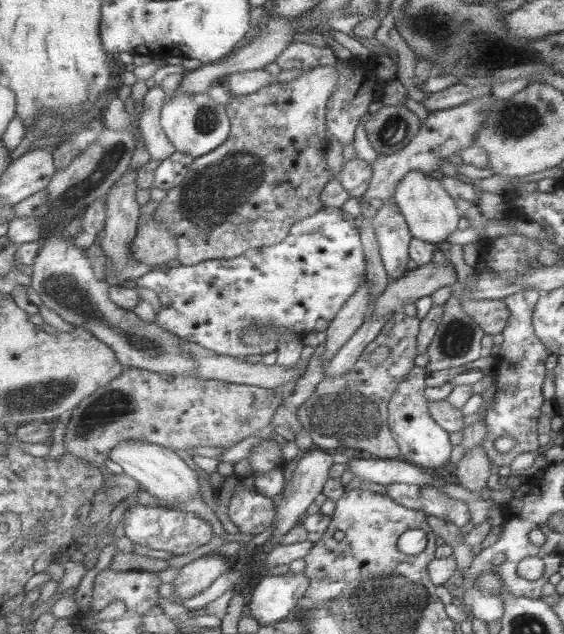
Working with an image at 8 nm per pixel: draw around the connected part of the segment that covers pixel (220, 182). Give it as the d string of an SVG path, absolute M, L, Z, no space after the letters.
M337 66L317 67L293 81L273 82L259 92L237 95L229 101L232 135L223 146L196 159L186 180L169 192L154 213L156 220L176 237L182 265L235 259L253 248L285 243L301 220L327 208L322 197L333 178L327 164L327 151L331 148L327 131L329 103L340 83L340 72Z

